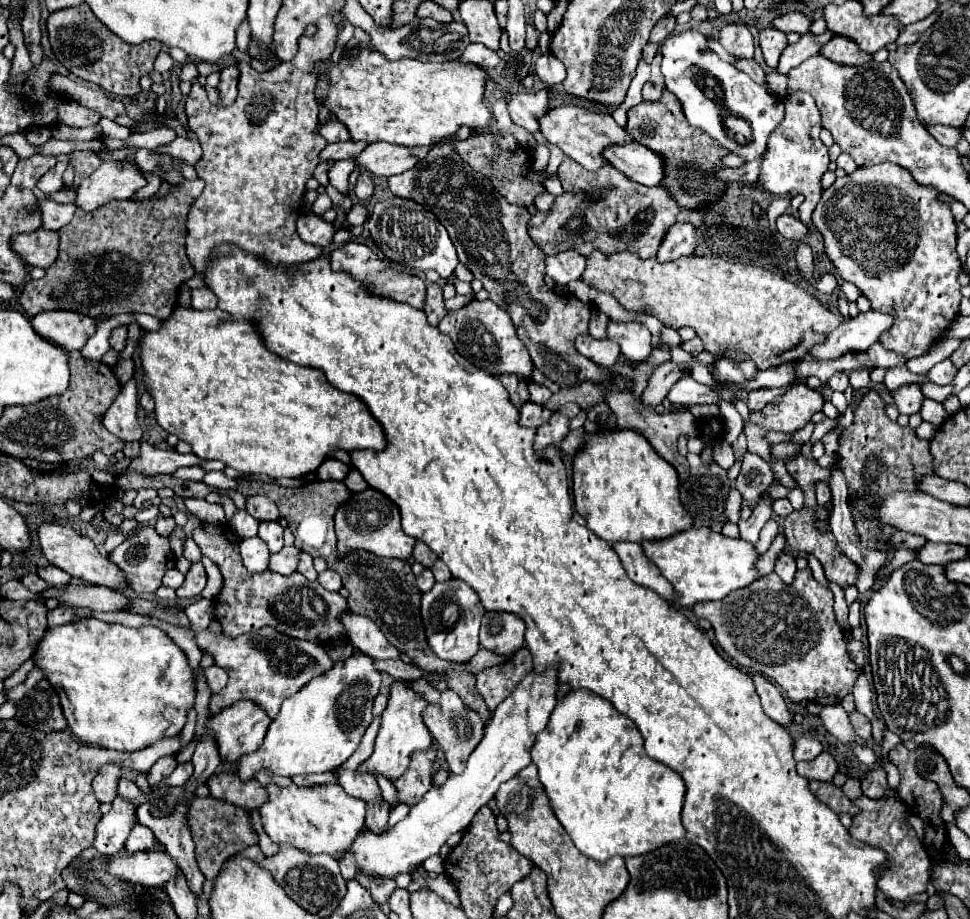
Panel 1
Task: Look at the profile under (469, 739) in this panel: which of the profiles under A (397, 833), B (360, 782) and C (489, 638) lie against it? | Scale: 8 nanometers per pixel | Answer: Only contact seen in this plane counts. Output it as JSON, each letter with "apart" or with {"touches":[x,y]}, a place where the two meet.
{"A":{"touches":[471,753]},"B":"apart","C":"apart"}

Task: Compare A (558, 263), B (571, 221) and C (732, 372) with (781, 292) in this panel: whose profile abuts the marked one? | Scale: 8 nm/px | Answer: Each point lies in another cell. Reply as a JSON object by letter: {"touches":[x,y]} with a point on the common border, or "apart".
{"A":{"touches":[584,267]},"B":{"touches":[620,251]},"C":{"touches":[739,361]}}

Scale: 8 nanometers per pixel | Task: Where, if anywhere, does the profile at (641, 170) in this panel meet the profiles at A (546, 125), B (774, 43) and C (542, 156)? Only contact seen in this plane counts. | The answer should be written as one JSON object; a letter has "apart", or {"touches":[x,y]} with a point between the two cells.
{"A":{"touches":[612,144]},"B":"apart","C":"apart"}

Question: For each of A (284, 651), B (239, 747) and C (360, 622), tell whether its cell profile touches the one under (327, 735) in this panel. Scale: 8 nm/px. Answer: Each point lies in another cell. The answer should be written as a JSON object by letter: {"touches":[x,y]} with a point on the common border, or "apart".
{"A":{"touches":[299,688]},"B":{"touches":[258,747]},"C":{"touches":[366,654]}}

